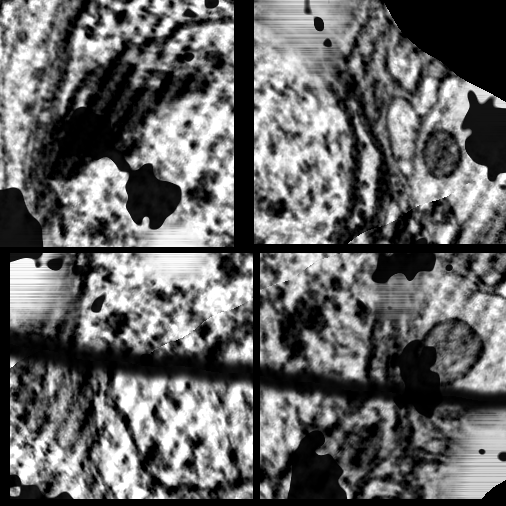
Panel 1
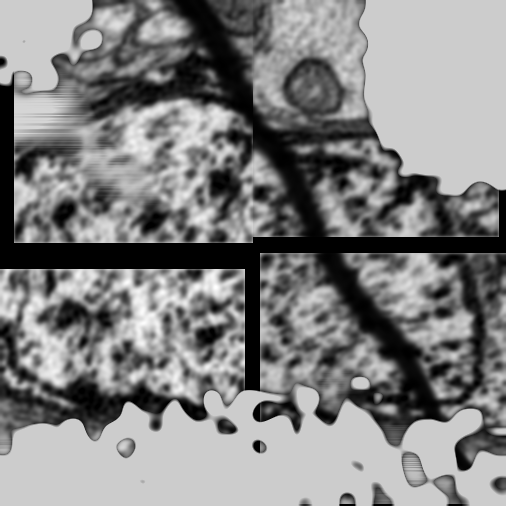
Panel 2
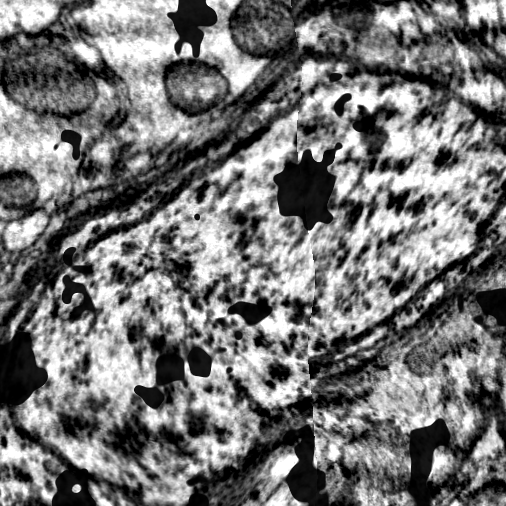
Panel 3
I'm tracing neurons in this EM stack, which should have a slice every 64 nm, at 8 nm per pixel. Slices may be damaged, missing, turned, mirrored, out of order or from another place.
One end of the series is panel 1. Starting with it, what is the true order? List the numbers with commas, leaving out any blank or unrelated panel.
1, 3, 2

